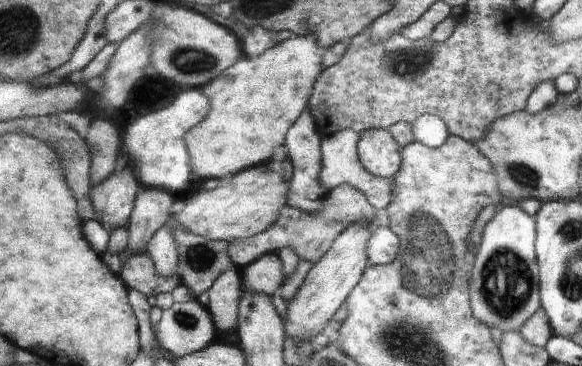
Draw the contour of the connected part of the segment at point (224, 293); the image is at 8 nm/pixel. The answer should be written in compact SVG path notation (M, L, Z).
M227 269L220 274L208 291L210 313L213 313L214 325L225 339L236 335L238 329L238 299L240 297L240 275L233 270Z

